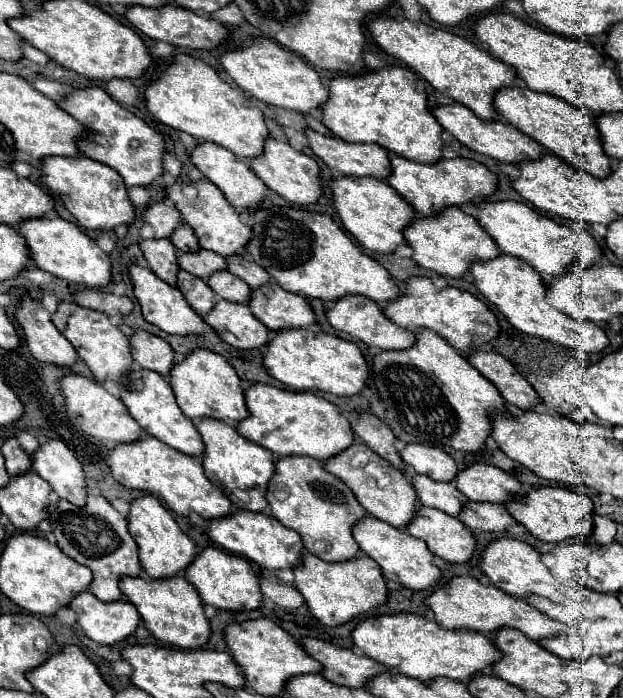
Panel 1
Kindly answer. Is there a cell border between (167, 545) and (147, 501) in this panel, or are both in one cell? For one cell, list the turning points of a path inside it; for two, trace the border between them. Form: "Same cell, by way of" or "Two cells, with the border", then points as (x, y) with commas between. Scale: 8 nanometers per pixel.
Same cell, by way of (163, 533)

